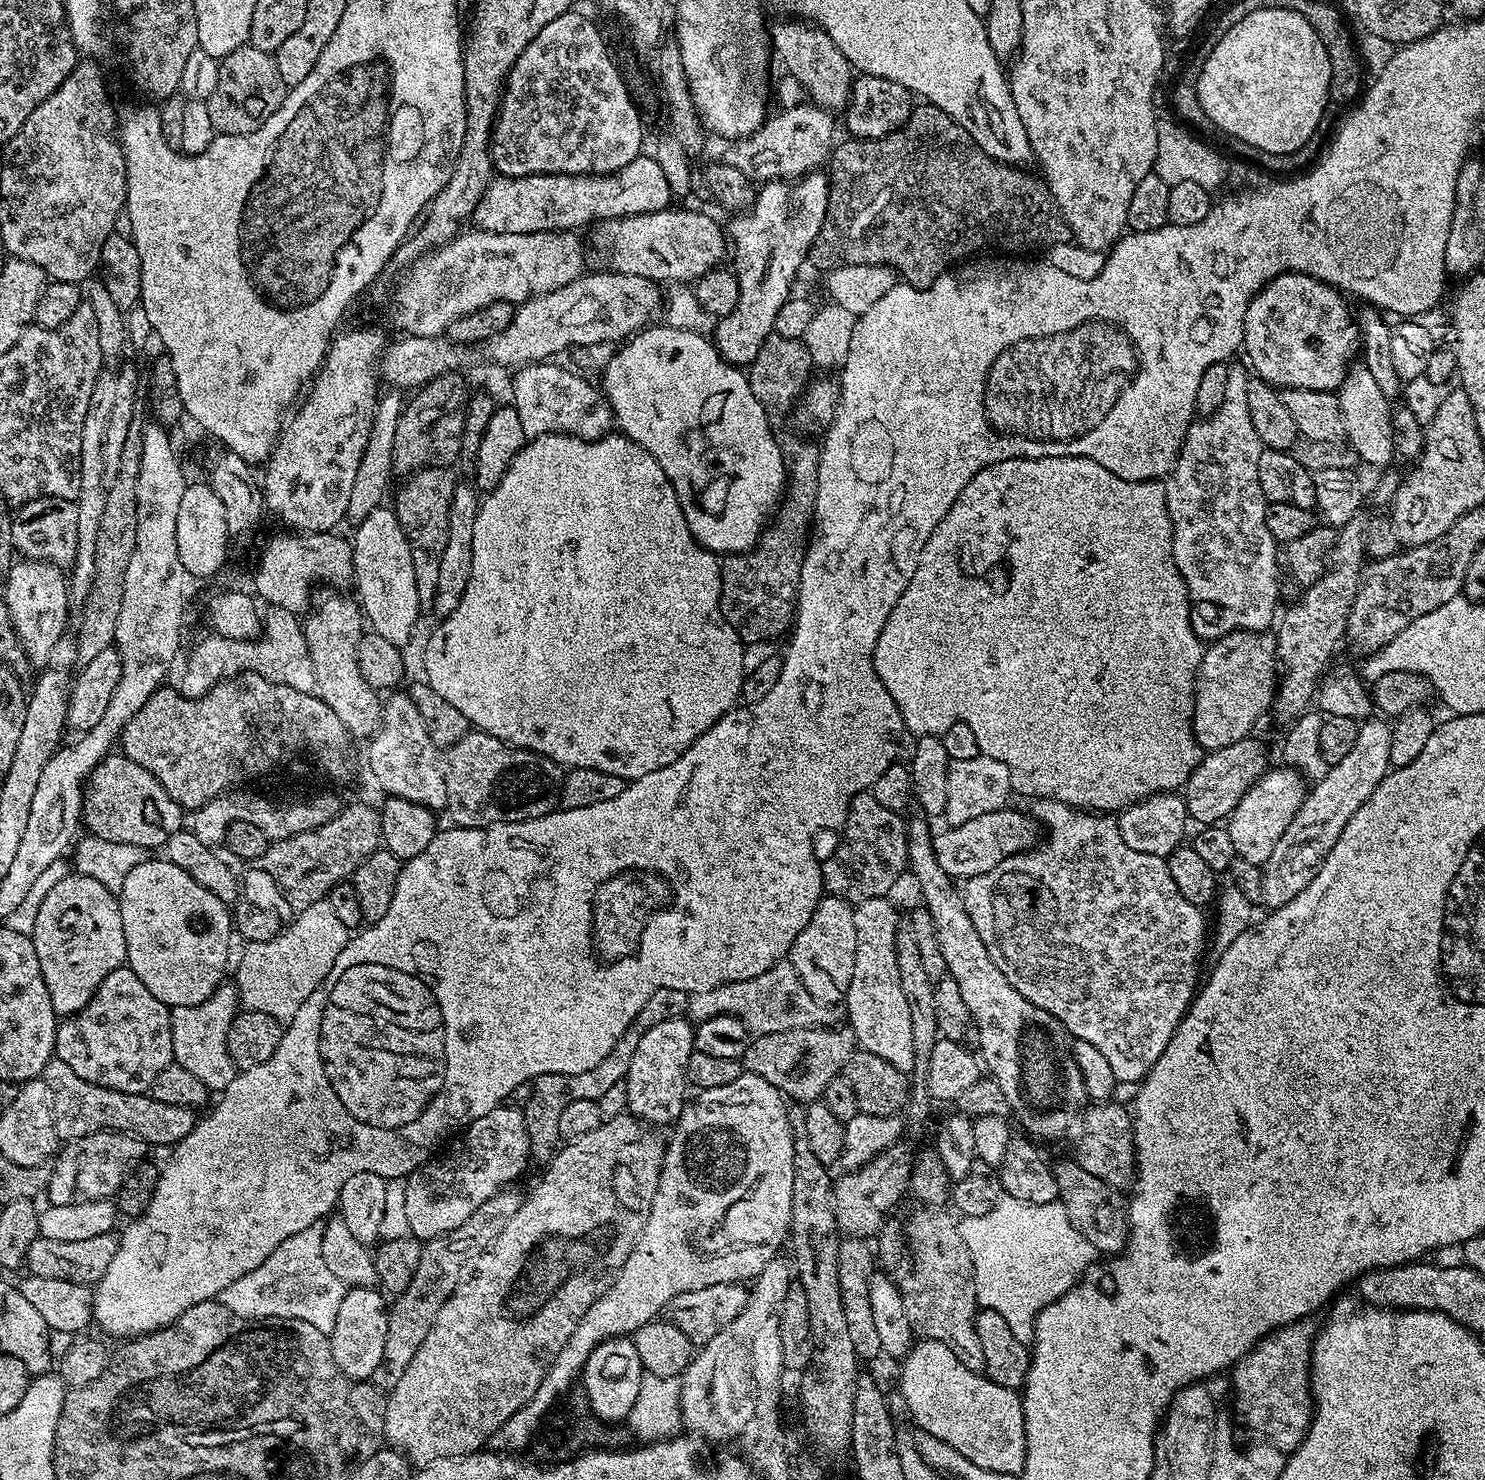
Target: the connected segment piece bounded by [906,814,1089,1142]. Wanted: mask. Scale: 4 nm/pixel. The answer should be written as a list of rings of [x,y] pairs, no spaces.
[[[909,815],[906,820],[910,876],[912,872],[924,899],[921,900],[923,907],[927,908],[930,918],[934,918],[938,950],[942,950],[948,976],[958,982],[966,1010],[970,1010],[972,1021],[976,1023],[983,1067],[987,1075],[998,1082],[1011,1115],[1016,1115],[1015,1123],[1020,1123],[1029,1137],[1038,1142],[1060,1140],[1071,1130],[1072,1123],[1074,1128],[1089,1103],[1084,1072],[1070,1047],[1068,1032],[1062,1022],[1042,1010],[1042,1006],[1034,1006],[1034,1002],[1022,998],[1022,994],[1006,982],[1006,974],[994,966],[974,922],[970,922],[963,895],[952,885],[955,884],[953,877],[944,873],[934,858],[934,832],[928,829],[929,821],[923,815],[915,815]]]

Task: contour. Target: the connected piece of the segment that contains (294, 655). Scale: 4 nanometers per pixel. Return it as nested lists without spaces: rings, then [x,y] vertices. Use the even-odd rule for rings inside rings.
[[[269,607],[263,613],[262,635],[254,640],[231,641],[230,638],[208,634],[188,652],[188,661],[184,664],[184,673],[180,676],[178,690],[192,700],[205,696],[210,689],[236,676],[239,672],[262,674],[272,684],[285,684],[294,690],[316,692],[314,662],[306,646],[304,626],[301,617],[290,610]]]

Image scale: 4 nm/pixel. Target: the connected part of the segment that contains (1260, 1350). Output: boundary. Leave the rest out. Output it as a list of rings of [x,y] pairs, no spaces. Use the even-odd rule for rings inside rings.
[[[1305,1318],[1295,1326],[1269,1333],[1230,1369],[1237,1414],[1248,1420],[1254,1431],[1261,1432],[1267,1443],[1285,1454],[1291,1454],[1303,1442],[1312,1425],[1312,1322]]]

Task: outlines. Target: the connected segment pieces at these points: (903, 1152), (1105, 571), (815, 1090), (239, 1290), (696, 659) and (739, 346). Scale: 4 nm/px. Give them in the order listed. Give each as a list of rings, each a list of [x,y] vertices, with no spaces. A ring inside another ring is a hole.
[[[897,1142],[894,1144],[891,1144],[891,1146],[884,1152],[880,1152],[876,1155],[874,1159],[869,1162],[869,1164],[864,1164],[860,1168],[857,1168],[855,1170],[848,1170],[845,1171],[843,1174],[845,1175],[844,1177],[837,1179],[835,1183],[833,1183],[832,1186],[832,1209],[834,1210],[834,1214],[836,1215],[836,1227],[839,1229],[841,1233],[845,1237],[849,1236],[858,1236],[861,1238],[872,1238],[877,1235],[885,1227],[886,1221],[884,1221],[884,1218],[887,1216],[888,1211],[891,1210],[892,1207],[895,1206],[896,1203],[899,1202],[900,1199],[903,1198],[904,1192],[905,1196],[906,1193],[909,1191],[910,1188],[910,1181],[912,1179],[912,1162],[913,1162],[914,1156],[913,1153],[910,1151],[908,1153],[908,1148],[906,1145],[904,1145],[904,1142]]]
[[[1081,456],[1007,460],[978,470],[978,474],[974,474],[974,478],[970,478],[970,482],[966,482],[962,494],[958,494],[958,498],[954,502],[954,506],[950,506],[946,518],[942,518],[942,522],[938,522],[934,534],[930,534],[930,538],[918,558],[918,570],[914,570],[914,578],[910,578],[910,586],[906,586],[902,598],[898,598],[898,606],[894,606],[894,610],[890,610],[890,618],[886,618],[886,626],[882,626],[882,634],[878,634],[872,661],[882,686],[886,686],[890,698],[894,698],[894,706],[898,706],[898,710],[902,714],[905,729],[909,733],[913,732],[913,737],[941,737],[946,730],[950,730],[950,726],[965,724],[970,726],[970,730],[974,730],[974,738],[978,738],[981,753],[1002,762],[1006,766],[1006,770],[1010,770],[1013,793],[1021,792],[1022,795],[1028,796],[1027,798],[1038,800],[1057,800],[1068,804],[1071,808],[1091,810],[1096,814],[1119,814],[1131,804],[1137,804],[1138,801],[1144,800],[1148,796],[1183,789],[1192,771],[1200,765],[1202,749],[1192,732],[1192,702],[1196,686],[1196,672],[1204,657],[1205,645],[1192,629],[1192,621],[1188,587],[1184,585],[1182,574],[1178,574],[1178,566],[1172,557],[1172,519],[1166,506],[1166,490],[1160,480],[1143,480],[1142,482],[1123,480],[1110,474],[1110,470],[1106,470],[1106,466],[1098,466],[1098,462]]]
[[[840,1027],[795,1028],[753,1035],[742,1057],[745,1073],[770,1082],[770,1086],[777,1088],[789,1101],[819,1101],[826,1085],[843,1073],[846,1062],[850,1062],[858,1050],[856,1035],[852,1033],[851,1027]]]
[[[321,1223],[315,1224],[302,1230],[302,1234],[294,1234],[258,1266],[250,1274],[242,1274],[238,1282],[230,1282],[226,1290],[222,1290],[218,1297],[220,1303],[226,1306],[226,1310],[234,1310],[234,1314],[249,1320],[277,1320],[278,1318],[294,1318],[302,1322],[310,1322],[317,1330],[322,1330],[325,1334],[330,1334],[334,1330],[334,1319],[338,1318],[338,1309],[342,1304],[342,1298],[347,1292],[347,1285],[335,1277],[327,1269],[326,1260],[322,1256],[321,1242],[322,1230]]]
[[[546,434],[529,439],[524,449],[514,458],[514,462],[510,462],[508,473],[502,478],[502,482],[498,482],[496,489],[483,497],[478,510],[478,522],[474,522],[474,562],[470,570],[470,582],[466,582],[466,594],[462,594],[456,609],[439,621],[440,625],[433,630],[432,637],[429,638],[428,645],[424,648],[424,672],[428,675],[425,676],[426,682],[434,690],[438,690],[438,694],[442,694],[442,698],[446,698],[450,706],[462,710],[462,714],[466,714],[473,729],[482,730],[498,738],[502,743],[512,745],[513,748],[524,748],[527,752],[535,752],[550,758],[555,764],[565,769],[602,770],[602,774],[614,774],[625,782],[637,780],[646,774],[654,774],[654,770],[662,770],[662,766],[670,766],[670,762],[678,762],[678,758],[686,754],[689,746],[702,734],[706,734],[706,730],[710,730],[710,726],[714,726],[718,718],[722,718],[727,712],[737,707],[741,699],[740,691],[746,679],[746,667],[744,668],[746,645],[740,635],[724,620],[720,609],[720,565],[721,561],[717,553],[706,551],[690,534],[674,486],[670,478],[666,478],[662,466],[658,466],[658,462],[654,462],[652,455],[642,450],[642,446],[638,446],[629,436],[609,434],[600,440],[583,440],[577,436]]]
[[[817,170],[808,173],[806,176],[801,176],[799,180],[791,182],[768,182],[763,185],[756,193],[756,201],[753,202],[752,207],[747,212],[741,212],[731,217],[732,225],[727,225],[726,232],[730,237],[730,252],[736,255],[736,265],[734,265],[735,271],[740,277],[740,293],[738,294],[738,306],[734,306],[734,310],[730,310],[730,314],[719,317],[714,324],[714,343],[716,349],[720,351],[720,356],[728,361],[729,364],[737,366],[751,365],[752,361],[758,358],[758,350],[762,350],[762,346],[766,342],[766,338],[773,335],[772,327],[774,326],[774,318],[778,318],[778,310],[782,310],[782,302],[786,302],[790,295],[790,289],[792,283],[796,280],[796,275],[800,272],[800,267],[806,264],[809,259],[812,243],[814,238],[818,238],[818,230],[822,230],[822,222],[826,218],[826,206],[828,205],[828,178],[823,171]]]

